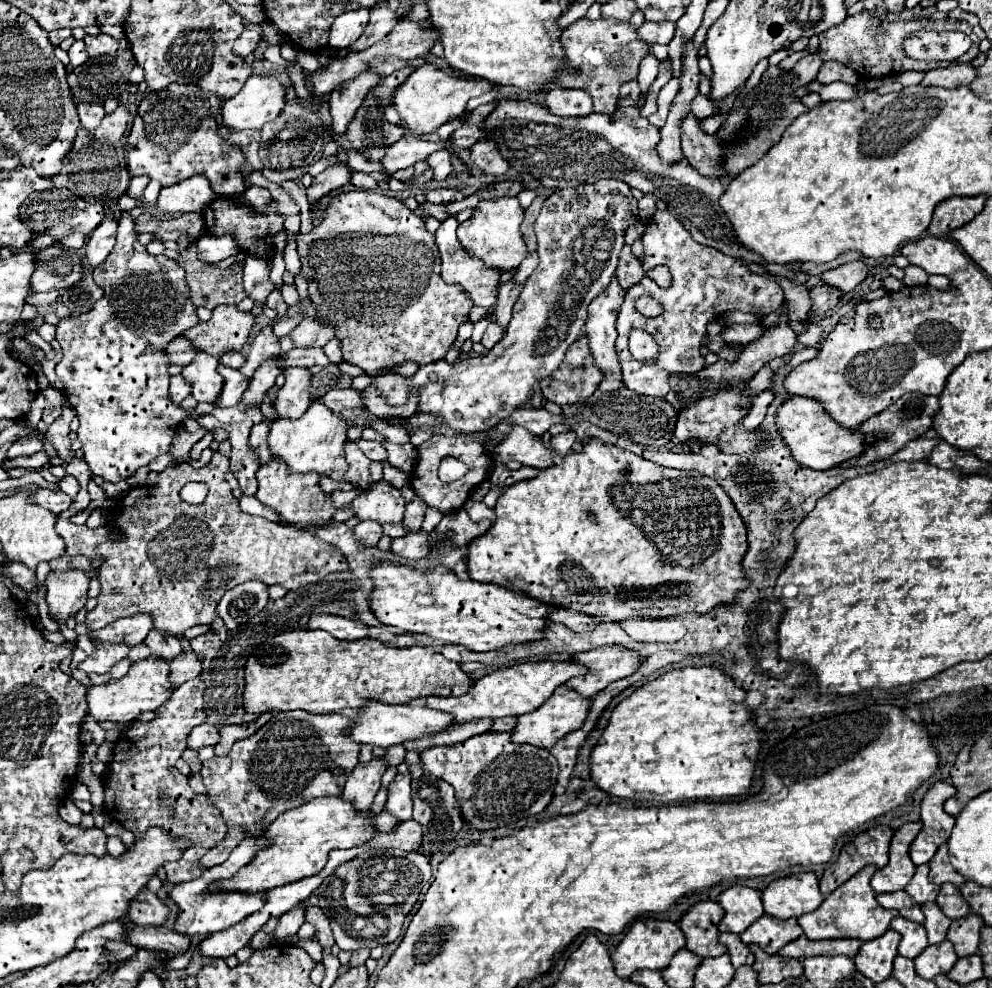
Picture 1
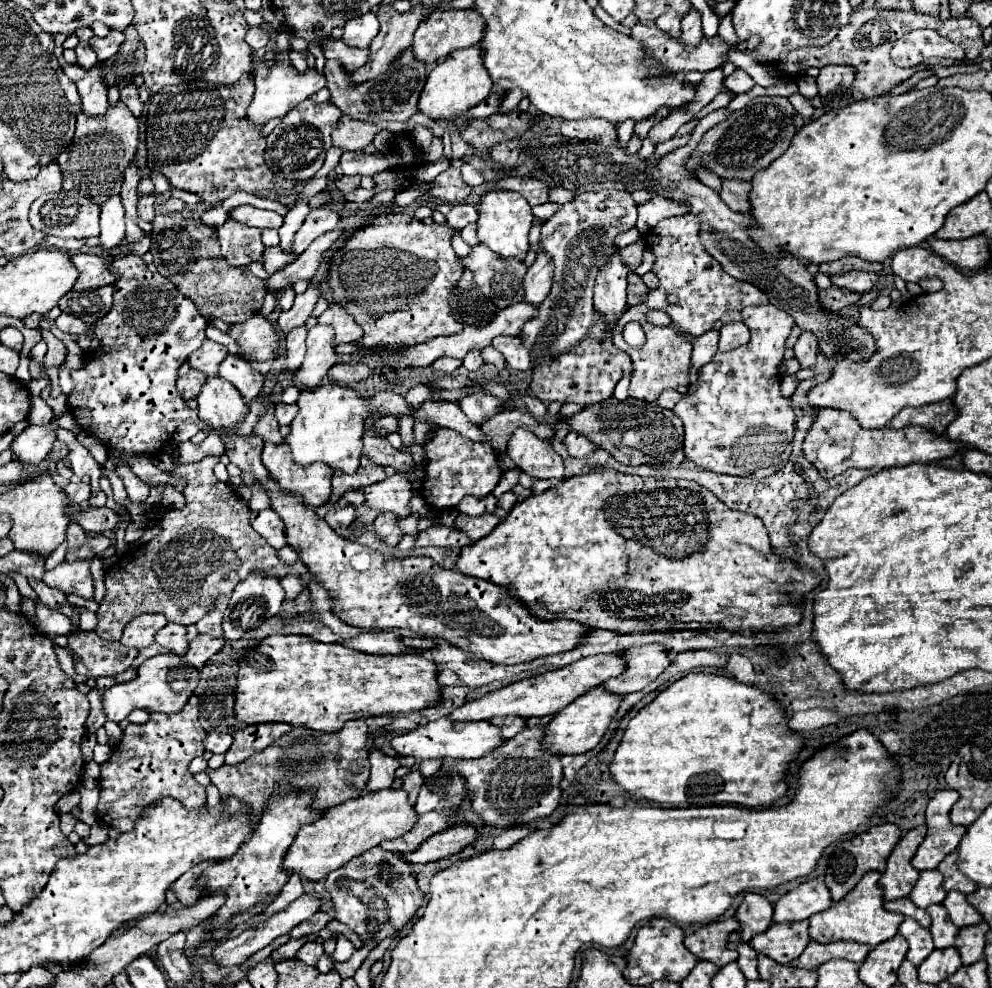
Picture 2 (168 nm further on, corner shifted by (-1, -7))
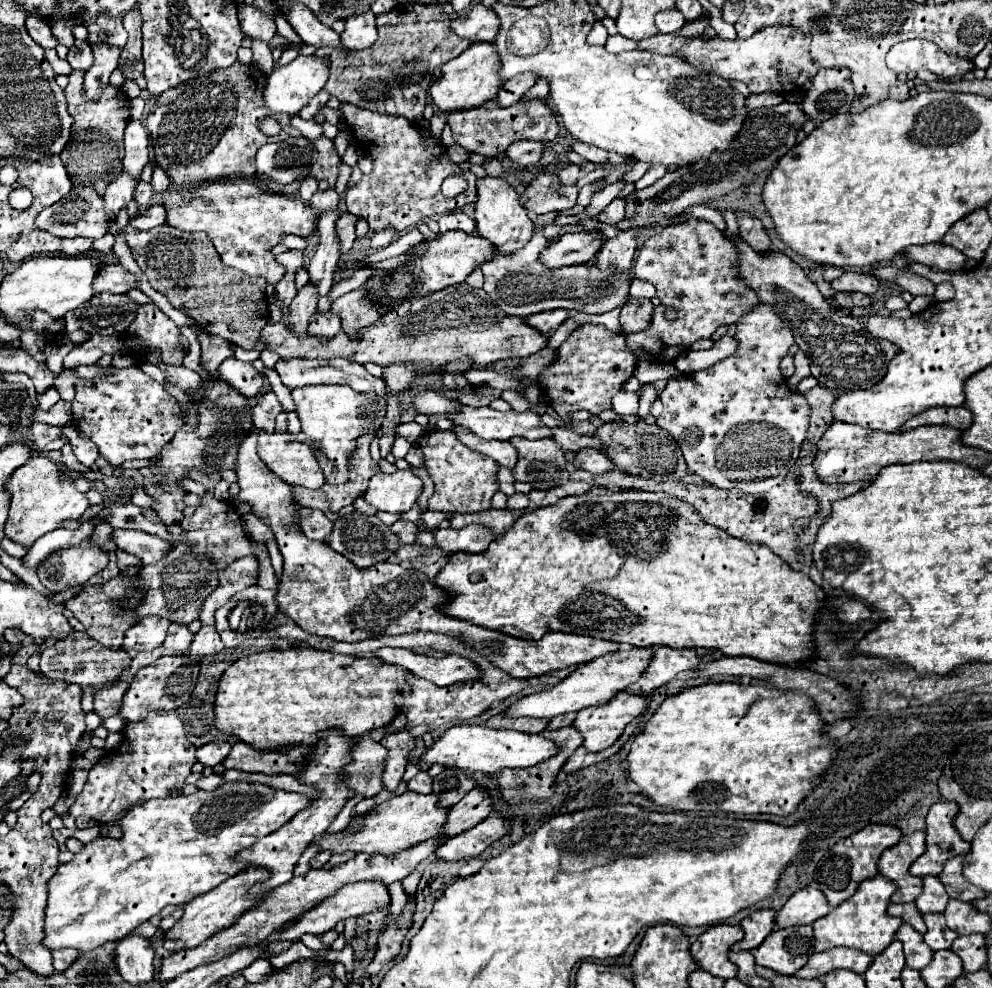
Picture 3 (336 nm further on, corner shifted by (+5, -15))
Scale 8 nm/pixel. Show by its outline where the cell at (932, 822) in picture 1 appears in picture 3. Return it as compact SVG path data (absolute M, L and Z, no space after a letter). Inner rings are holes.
M940 800L926 816L926 852L910 866L910 874L926 876L940 874L948 858L966 854L970 844L960 838L952 826L952 818L958 814L958 804Z

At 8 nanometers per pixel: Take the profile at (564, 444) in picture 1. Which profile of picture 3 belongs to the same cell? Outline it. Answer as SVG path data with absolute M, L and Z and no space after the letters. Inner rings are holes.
M582 448L582 450L574 452L574 468L588 470L592 474L600 474L600 472L606 472L606 470L614 468L614 464L610 464L606 454L602 454L600 450Z

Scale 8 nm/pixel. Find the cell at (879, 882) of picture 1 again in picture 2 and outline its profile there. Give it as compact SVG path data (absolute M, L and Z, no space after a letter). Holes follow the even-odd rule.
M924 824L918 828L912 828L900 838L896 848L890 852L890 858L886 860L886 870L880 878L880 886L884 888L886 900L904 898L912 892L920 872L910 864L910 860L916 854L918 846L922 844L924 836L926 836Z

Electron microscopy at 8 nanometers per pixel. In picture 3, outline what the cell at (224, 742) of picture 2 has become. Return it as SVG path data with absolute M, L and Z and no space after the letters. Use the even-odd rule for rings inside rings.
M210 742L198 748L196 760L202 762L204 766L216 766L220 764L230 752L230 742Z

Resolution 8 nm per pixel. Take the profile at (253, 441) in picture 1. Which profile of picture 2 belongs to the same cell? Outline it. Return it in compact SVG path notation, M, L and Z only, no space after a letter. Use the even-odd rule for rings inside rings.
M260 398L266 406L266 414L258 418L256 426L254 426L254 434L262 436L262 440L266 442L274 442L280 444L284 438L280 436L280 424L274 416L274 406L276 406L276 398Z

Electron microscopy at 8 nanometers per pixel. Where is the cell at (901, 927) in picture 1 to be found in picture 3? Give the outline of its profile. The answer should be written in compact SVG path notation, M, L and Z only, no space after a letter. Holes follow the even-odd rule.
M902 924L896 932L896 938L904 944L904 956L906 956L906 966L914 970L922 970L924 966L930 964L932 960L932 950L924 942L922 934L916 932L912 926Z

